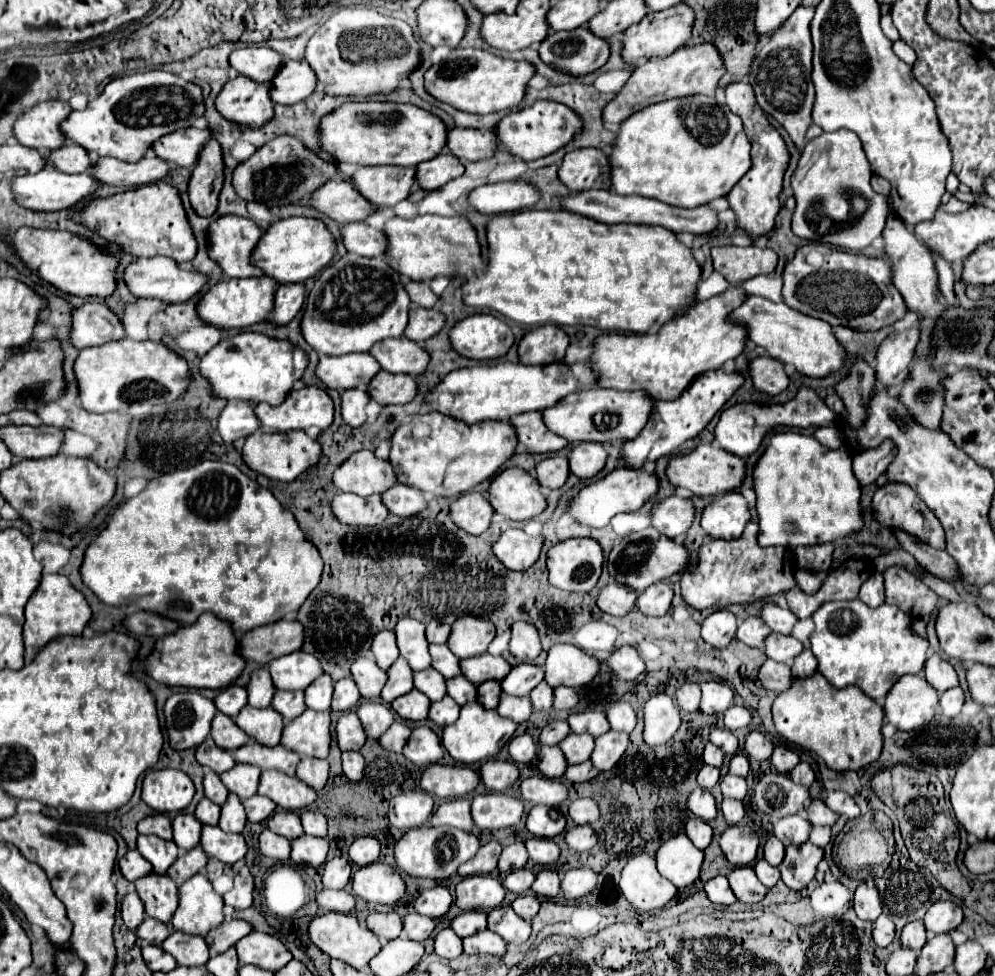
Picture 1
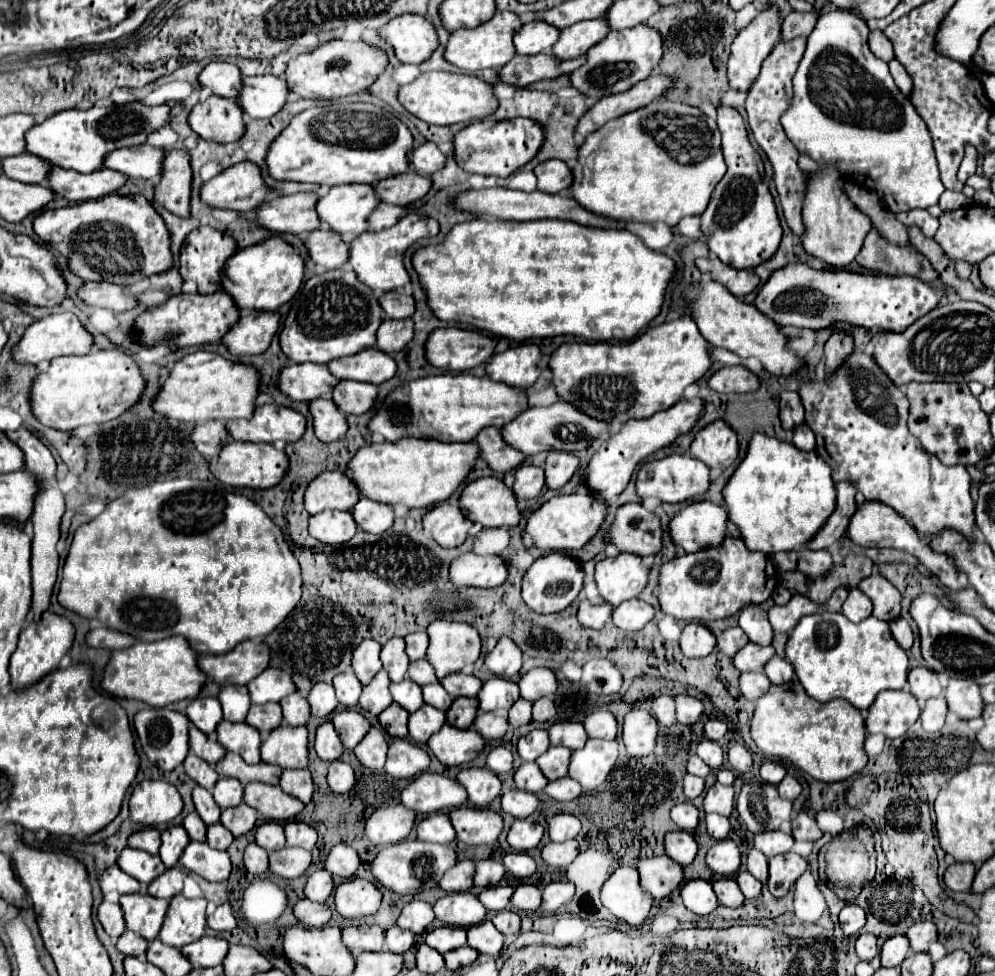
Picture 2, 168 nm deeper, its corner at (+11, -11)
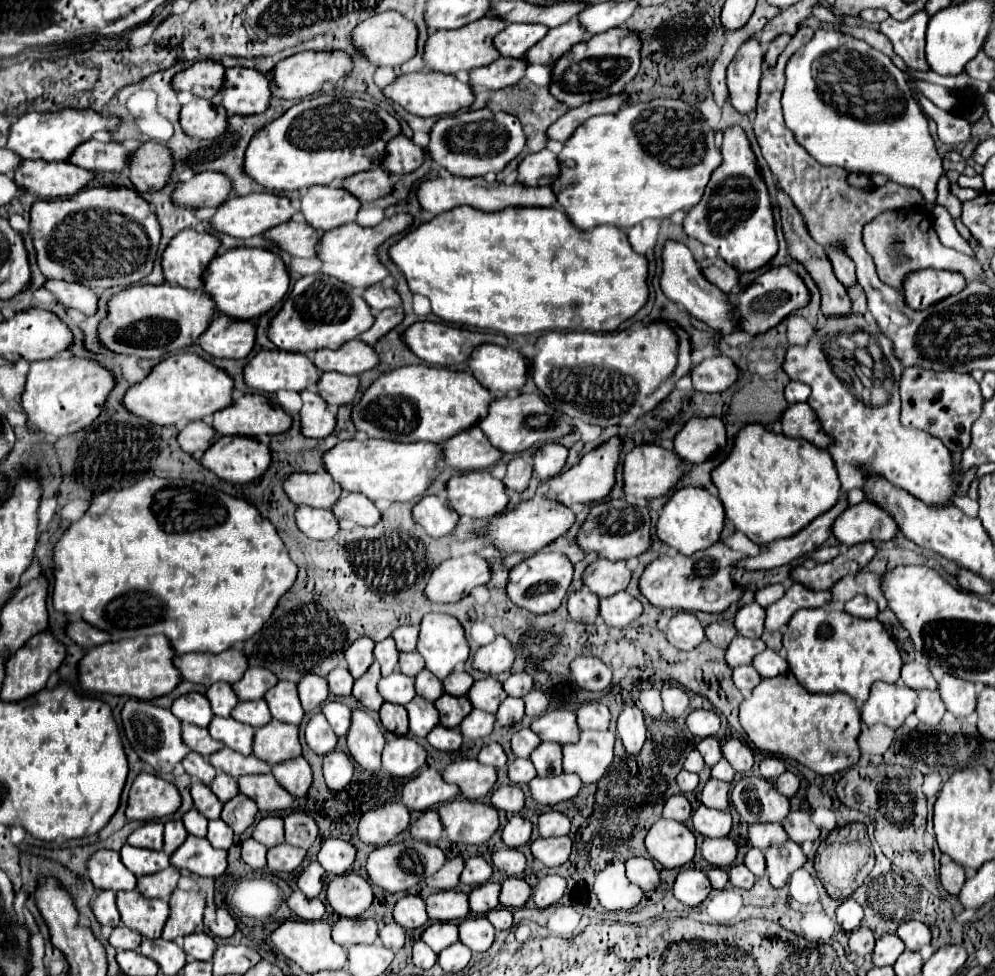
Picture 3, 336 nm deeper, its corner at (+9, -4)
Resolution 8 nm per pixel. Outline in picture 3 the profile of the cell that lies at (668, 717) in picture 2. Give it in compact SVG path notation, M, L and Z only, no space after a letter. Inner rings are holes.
M652 688L652 690L642 690L640 696L638 696L638 700L640 700L642 710L644 710L646 714L650 714L652 718L658 718L658 716L664 714L662 698L660 698L660 692L658 692L658 690L654 690L654 688Z

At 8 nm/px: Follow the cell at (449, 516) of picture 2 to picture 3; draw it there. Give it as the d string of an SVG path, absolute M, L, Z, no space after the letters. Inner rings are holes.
M424 496L422 500L416 502L412 514L414 514L414 520L432 538L448 536L456 528L460 518L458 512L452 510L450 502L442 496Z

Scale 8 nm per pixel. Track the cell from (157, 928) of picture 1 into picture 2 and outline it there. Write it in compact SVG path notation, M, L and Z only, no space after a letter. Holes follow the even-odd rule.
M124 931L124 933L120 935L116 947L118 947L120 953L124 953L124 955L134 955L134 957L138 957L138 959L144 959L148 943L146 943L146 939L142 939L140 935L136 935L136 933L132 933L132 931Z

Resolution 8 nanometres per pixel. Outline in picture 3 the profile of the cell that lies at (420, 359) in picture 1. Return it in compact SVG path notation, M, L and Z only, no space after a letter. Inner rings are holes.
M362 340L346 342L340 350L318 350L314 364L320 372L340 372L340 374L362 374L378 366L378 352Z

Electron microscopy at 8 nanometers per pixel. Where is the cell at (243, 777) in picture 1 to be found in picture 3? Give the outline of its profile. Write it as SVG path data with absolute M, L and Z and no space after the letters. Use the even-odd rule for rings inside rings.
M218 774L212 780L212 792L218 796L220 802L228 802L238 794L238 782L228 774Z

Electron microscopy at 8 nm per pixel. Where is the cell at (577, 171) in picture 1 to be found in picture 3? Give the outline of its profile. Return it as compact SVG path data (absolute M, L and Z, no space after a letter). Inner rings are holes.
M540 150L540 154L526 156L520 162L518 172L518 182L524 186L552 186L560 174L560 162L550 150Z

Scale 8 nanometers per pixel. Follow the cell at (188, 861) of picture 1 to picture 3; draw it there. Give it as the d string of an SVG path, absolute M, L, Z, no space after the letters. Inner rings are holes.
M168 866L166 870L160 870L156 874L148 874L144 878L138 878L138 892L142 892L148 898L164 898L168 900L170 894L176 890L180 878L180 870L174 866Z

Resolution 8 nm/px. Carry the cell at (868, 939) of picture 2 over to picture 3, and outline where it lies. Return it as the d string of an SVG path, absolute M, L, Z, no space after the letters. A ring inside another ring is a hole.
M856 928L852 934L850 934L850 950L854 950L856 954L870 954L874 950L874 932L870 928Z

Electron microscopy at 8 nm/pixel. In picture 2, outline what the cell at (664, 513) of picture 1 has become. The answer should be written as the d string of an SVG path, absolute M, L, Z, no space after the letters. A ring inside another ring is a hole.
M626 503L622 507L618 507L616 511L616 519L612 521L608 533L604 535L604 539L612 545L618 547L620 553L634 553L642 559L656 555L662 549L662 527L660 527L660 519L646 511L640 503Z

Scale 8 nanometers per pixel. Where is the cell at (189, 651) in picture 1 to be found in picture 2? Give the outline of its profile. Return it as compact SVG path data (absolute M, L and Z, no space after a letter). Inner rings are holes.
M174 635L154 643L134 643L128 649L114 651L110 663L104 667L102 689L114 697L144 701L150 707L164 707L174 701L194 699L206 677L196 665L196 653L190 649L186 639Z

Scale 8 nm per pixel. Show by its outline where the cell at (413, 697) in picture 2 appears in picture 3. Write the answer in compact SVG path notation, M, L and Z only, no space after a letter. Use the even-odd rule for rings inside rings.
M392 672L390 676L382 678L378 684L378 690L386 702L402 704L402 706L406 706L416 696L414 678L404 676L402 672Z

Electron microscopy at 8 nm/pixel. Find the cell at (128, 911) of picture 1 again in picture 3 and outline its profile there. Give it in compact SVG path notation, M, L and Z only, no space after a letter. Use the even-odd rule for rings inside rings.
M102 890L100 896L92 904L92 910L94 910L96 920L102 926L110 926L110 928L120 926L120 914L118 914L118 908L116 908L116 894L114 892Z

